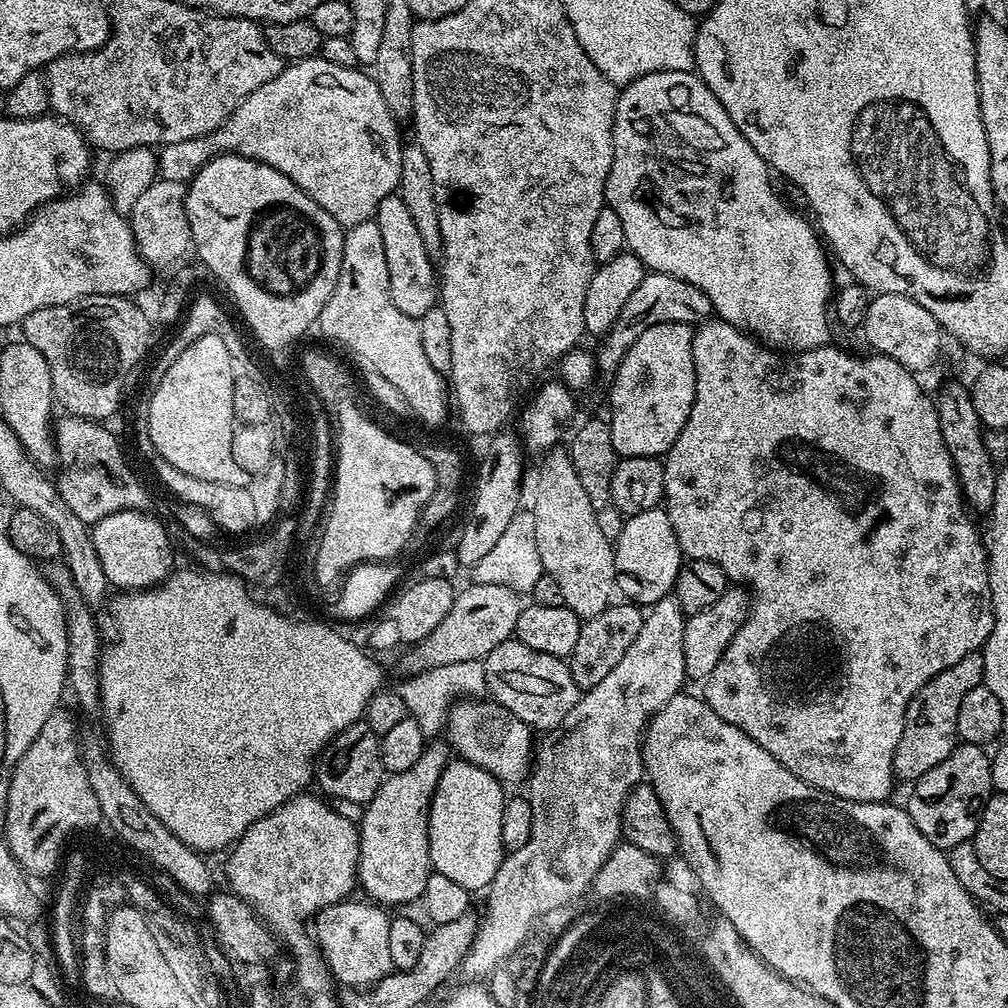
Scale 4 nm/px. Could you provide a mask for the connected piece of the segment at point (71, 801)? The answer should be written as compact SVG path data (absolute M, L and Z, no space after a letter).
M57 710L50 714L51 719L44 725L40 738L32 748L22 754L11 765L12 777L6 780L6 822L2 825L2 839L20 867L29 877L37 872L48 872L56 860L60 840L70 827L85 825L96 820L98 798L94 798L94 789L90 786L90 778L86 778L86 766L82 755L82 743L76 737L76 724L72 716L65 710Z

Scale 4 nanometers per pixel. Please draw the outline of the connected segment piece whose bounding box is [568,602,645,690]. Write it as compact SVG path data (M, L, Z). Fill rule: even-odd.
M632 602L613 603L599 614L587 617L580 626L577 645L568 657L571 676L582 690L593 688L610 674L622 660L641 630L645 615L639 605Z

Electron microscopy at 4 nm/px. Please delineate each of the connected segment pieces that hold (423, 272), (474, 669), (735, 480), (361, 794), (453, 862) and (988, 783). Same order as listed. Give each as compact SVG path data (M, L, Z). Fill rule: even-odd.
M399 194L382 198L382 206L378 206L374 219L378 230L382 230L382 246L386 246L386 270L390 270L390 298L394 298L394 306L398 306L402 314L418 318L426 314L426 310L437 307L437 265L436 268L432 265L433 257L428 254L413 216L409 213L409 207Z
M479 660L454 662L446 666L434 666L409 675L409 680L398 684L402 702L406 702L410 719L418 722L425 738L436 738L445 731L448 710L461 698L480 698L487 693L486 670Z
M709 318L699 325L692 333L694 374L696 375L694 406L690 410L690 418L686 418L686 426L682 426L678 438L670 445L662 460L664 465L664 499L662 504L670 518L670 526L674 526L674 534L678 538L681 553L689 560L714 562L728 575L728 579L733 585L747 588L751 596L746 622L742 622L738 634L734 634L730 646L726 646L726 654L722 654L722 658L718 658L718 666L714 666L714 674L710 674L710 678L703 681L702 698L712 707L714 714L718 714L718 718L726 718L726 722L730 722L730 726L738 726L738 730L742 730L742 734L754 738L754 742L758 742L758 746L762 746L762 750L774 754L774 758L778 758L778 762L782 762L782 766L786 766L786 770L790 770L790 774L802 778L802 782L806 782L826 794L834 794L843 800L879 804L891 797L888 795L892 792L892 784L894 785L892 770L894 754L898 750L898 742L902 738L904 715L908 709L908 704L914 698L914 694L918 694L918 690L922 690L922 686L926 686L926 682L930 682L930 678L942 674L942 670L946 670L946 666L954 666L954 662L966 658L966 654L980 652L985 642L990 638L990 630L994 626L994 610L992 609L992 591L988 577L988 550L985 537L982 532L976 529L975 522L964 517L966 505L960 494L960 483L956 477L954 462L950 458L950 450L946 450L946 442L942 442L942 430L938 422L933 397L928 397L920 389L920 384L916 381L919 379L913 373L898 362L894 362L892 358L886 358L879 354L851 356L850 353L843 352L840 348L832 347L825 346L812 348L808 352L797 352L791 357L792 364L787 364L784 361L787 359L779 351L765 346L761 341L741 332L739 328L726 323L725 320Z
M363 722L351 724L349 728L339 732L324 747L314 765L314 780L317 785L320 783L319 791L332 800L358 802L366 806L374 798L374 794L378 794L384 779L386 773L382 766L380 737Z
M459 758L448 763L446 770L442 770L442 778L438 778L428 815L428 849L433 872L451 878L453 882L458 882L458 886L473 894L479 893L479 888L480 891L487 889L506 855L502 842L502 810L506 799L504 791L505 785L482 770L482 766L474 766Z
M957 743L956 748L934 770L922 774L922 778L911 785L912 797L906 803L909 818L918 826L918 830L935 848L947 850L962 842L971 840L976 835L976 827L980 821L980 812L986 802L994 795L992 779L990 778L990 756L981 745Z

